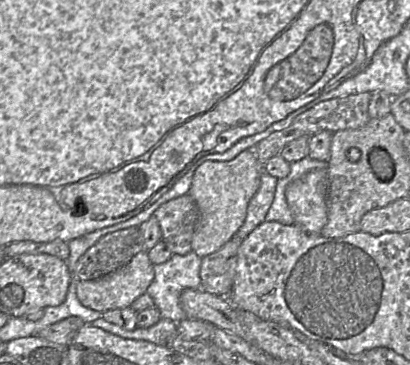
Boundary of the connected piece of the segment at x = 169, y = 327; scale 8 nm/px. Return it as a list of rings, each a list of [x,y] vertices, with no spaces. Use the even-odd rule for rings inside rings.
[[[101,316],[98,320],[88,325],[100,328],[125,339],[144,340],[160,346],[170,346],[172,338],[177,333],[178,323],[170,319],[161,318],[155,325],[149,328],[136,327],[134,330],[126,330],[106,321]]]

